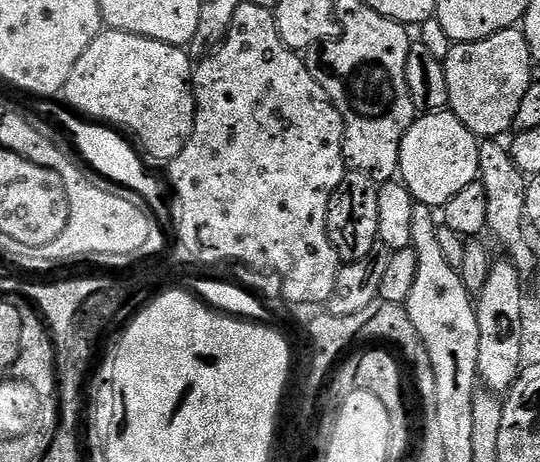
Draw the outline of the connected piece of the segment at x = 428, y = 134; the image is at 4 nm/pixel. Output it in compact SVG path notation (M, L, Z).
M452 112L421 114L403 136L400 181L420 205L443 208L467 184L478 181L479 139Z

